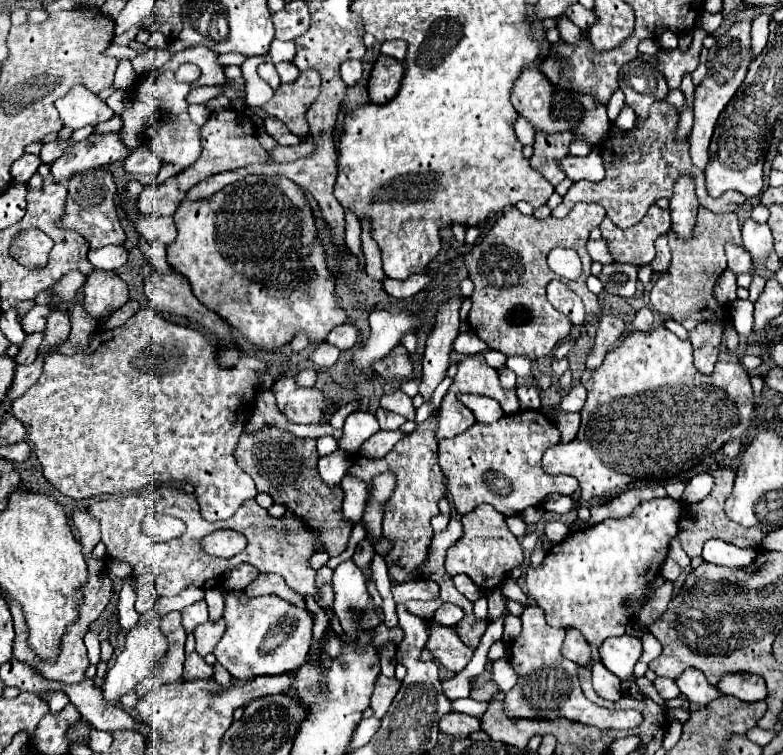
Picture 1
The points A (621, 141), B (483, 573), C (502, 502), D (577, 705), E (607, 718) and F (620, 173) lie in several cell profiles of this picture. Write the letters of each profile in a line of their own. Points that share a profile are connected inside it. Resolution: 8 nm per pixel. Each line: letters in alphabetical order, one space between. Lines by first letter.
A F
B
C
D E

